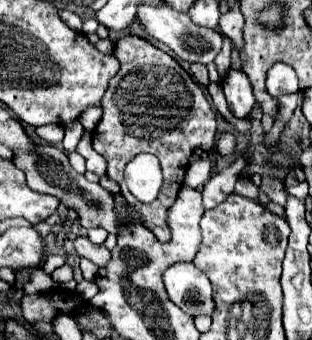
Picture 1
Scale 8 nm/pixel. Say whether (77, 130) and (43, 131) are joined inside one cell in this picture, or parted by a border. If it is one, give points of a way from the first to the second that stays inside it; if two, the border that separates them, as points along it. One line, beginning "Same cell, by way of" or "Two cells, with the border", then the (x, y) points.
Two cells, with the border (62, 144), (63, 138), (65, 137), (64, 127)

